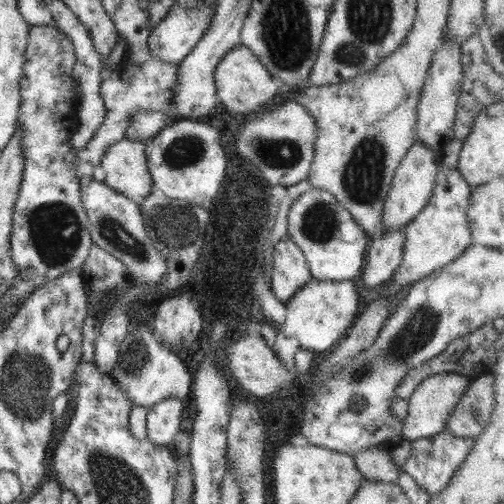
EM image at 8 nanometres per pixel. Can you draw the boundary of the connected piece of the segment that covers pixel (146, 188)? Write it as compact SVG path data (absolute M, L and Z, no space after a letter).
M121 138L117 143L110 145L103 154L101 166L104 169L104 183L126 198L140 204L143 198L154 191L153 180L147 171L147 158L144 141Z

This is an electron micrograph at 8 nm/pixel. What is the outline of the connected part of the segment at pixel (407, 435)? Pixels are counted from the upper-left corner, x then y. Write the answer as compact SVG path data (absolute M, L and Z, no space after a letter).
M441 373L426 377L407 399L409 402L408 414L403 419L401 436L406 440L413 441L417 438L434 436L446 430L446 422L448 422L451 412L464 396L470 383L471 380L462 373Z

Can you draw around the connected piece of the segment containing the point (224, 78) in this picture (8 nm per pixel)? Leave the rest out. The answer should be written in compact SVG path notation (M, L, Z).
M238 45L226 52L214 71L218 103L226 106L232 114L241 114L246 118L266 109L266 105L278 92L279 82L266 70L266 67L248 48Z

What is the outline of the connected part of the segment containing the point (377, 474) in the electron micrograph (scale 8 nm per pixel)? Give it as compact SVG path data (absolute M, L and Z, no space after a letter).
M379 445L371 446L353 456L364 479L374 482L397 483L398 467L392 457Z

